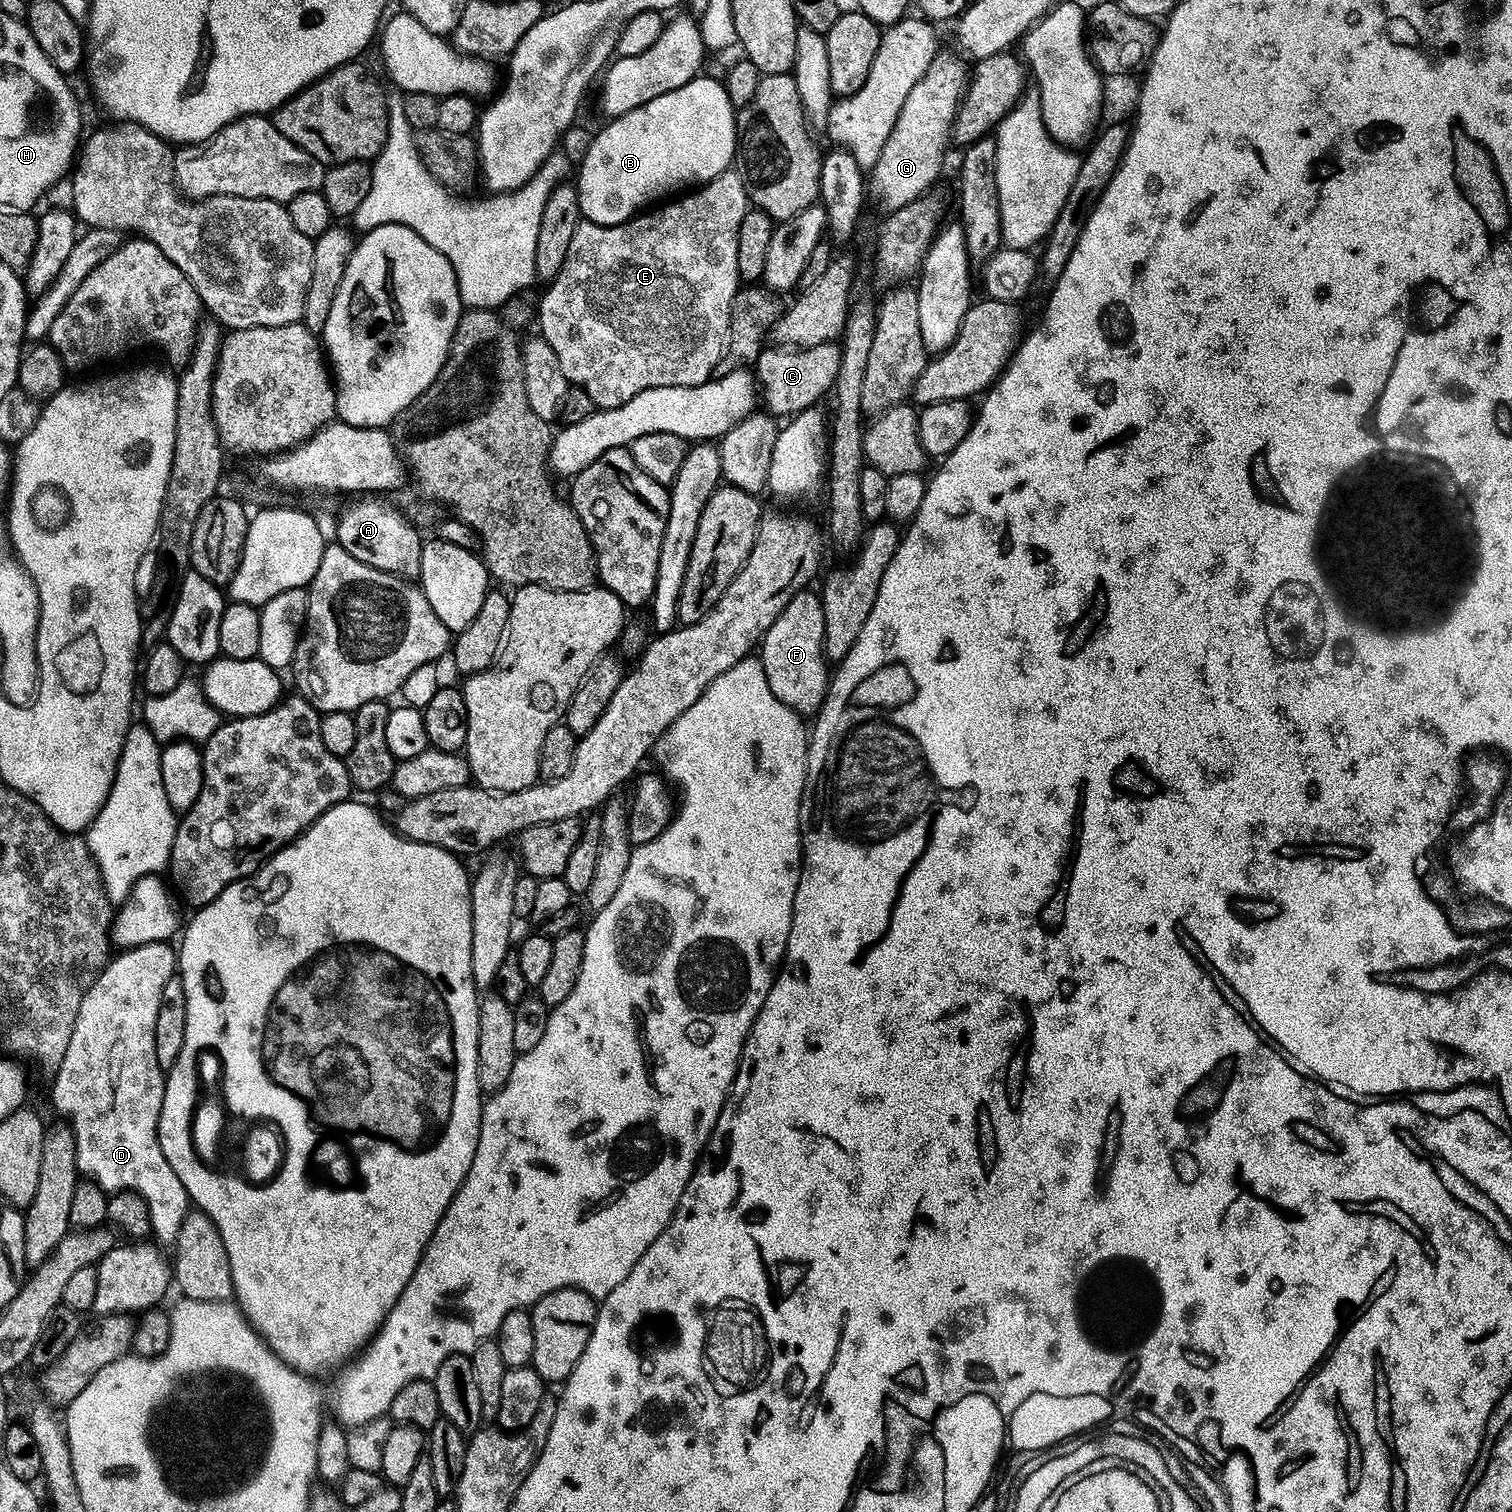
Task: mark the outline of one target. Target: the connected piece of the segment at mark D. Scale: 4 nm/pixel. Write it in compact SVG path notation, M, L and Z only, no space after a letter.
M161 942L158 944L143 944L137 948L121 951L116 955L113 955L108 963L99 969L97 976L100 977L89 988L87 985L86 991L80 997L80 1009L78 1010L78 1018L74 1022L74 1034L70 1034L70 1046L66 1046L66 1054L62 1058L62 1066L54 1073L53 1080L56 1081L52 1084L52 1104L62 1115L68 1116L64 1118L66 1118L73 1134L76 1136L77 1173L81 1177L89 1176L87 1179L107 1194L115 1194L125 1190L135 1192L148 1206L148 1218L154 1236L156 1232L158 1239L172 1242L175 1241L184 1217L190 1211L190 1201L188 1199L188 1192L182 1186L178 1174L174 1174L174 1170L170 1170L170 1162L166 1162L166 1158L162 1154L162 1146L156 1137L156 1127L158 1126L158 1118L162 1110L166 1072L165 1069L158 1066L158 1054L154 1050L154 1022L158 1022L158 1001L162 999L162 989L166 986L166 982L170 982L172 976L177 975L178 952L171 943Z

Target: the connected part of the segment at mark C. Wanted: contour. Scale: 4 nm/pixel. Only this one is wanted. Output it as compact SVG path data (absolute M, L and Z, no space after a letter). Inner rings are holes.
M834 342L808 348L770 346L760 352L754 365L754 375L762 389L765 409L776 418L791 417L815 407L826 392L833 389L841 362L841 347ZM773 348L773 349L772 349Z

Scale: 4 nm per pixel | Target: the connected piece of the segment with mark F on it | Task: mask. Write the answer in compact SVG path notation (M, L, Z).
M805 590L790 598L780 617L772 623L770 630L766 630L758 645L758 659L764 668L766 682L770 682L774 698L804 718L816 716L828 693L830 664L824 655L825 630L820 597L815 591Z

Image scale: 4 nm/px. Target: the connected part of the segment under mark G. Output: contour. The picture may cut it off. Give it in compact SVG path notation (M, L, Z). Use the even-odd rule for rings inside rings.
M937 51L926 74L922 74L922 78L914 82L914 90L906 94L898 122L878 162L870 170L871 191L872 188L876 191L876 196L885 204L885 209L895 210L920 199L940 176L944 151L950 147L952 124L969 82L966 68L964 72L965 61L955 51L952 52Z

